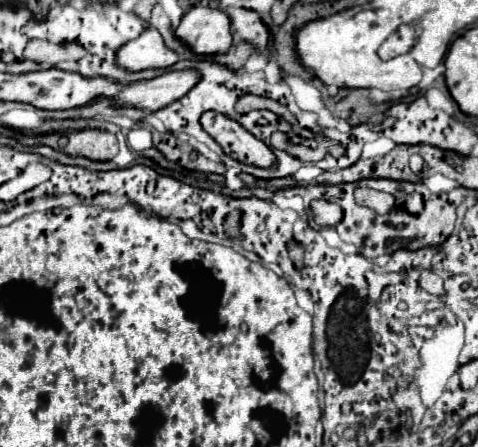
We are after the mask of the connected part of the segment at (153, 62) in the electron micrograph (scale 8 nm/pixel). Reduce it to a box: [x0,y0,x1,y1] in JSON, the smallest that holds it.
[117,27,177,71]

